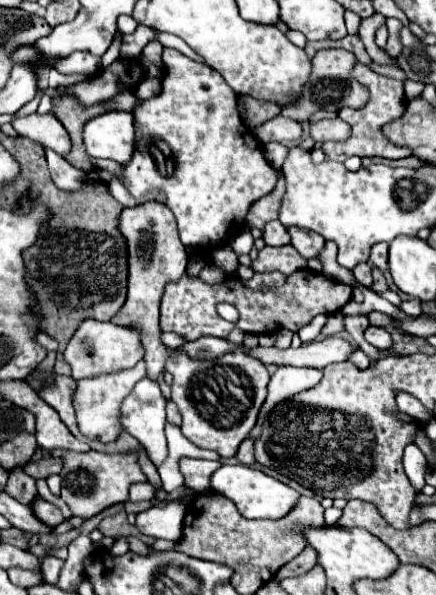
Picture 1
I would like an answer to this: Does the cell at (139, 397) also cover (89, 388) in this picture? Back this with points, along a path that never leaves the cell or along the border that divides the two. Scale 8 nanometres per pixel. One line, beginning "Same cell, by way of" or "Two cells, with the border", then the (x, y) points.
Two cells, with the border (124, 430), (120, 424), (122, 400), (125, 400), (125, 397), (129, 395), (133, 387), (146, 376)

